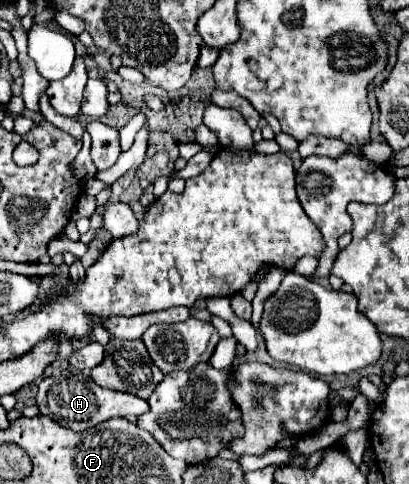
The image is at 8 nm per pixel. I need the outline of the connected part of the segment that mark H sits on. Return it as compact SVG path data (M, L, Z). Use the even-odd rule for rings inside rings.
M66 372L58 378L44 378L38 386L38 396L36 396L40 414L56 420L58 424L72 428L76 432L88 430L104 420L110 420L114 416L122 416L122 418L138 418L140 414L148 412L148 402L134 396L134 394L126 394L126 392L116 392L116 390L106 390L100 388L98 384L94 384L88 376L84 376L82 372Z

